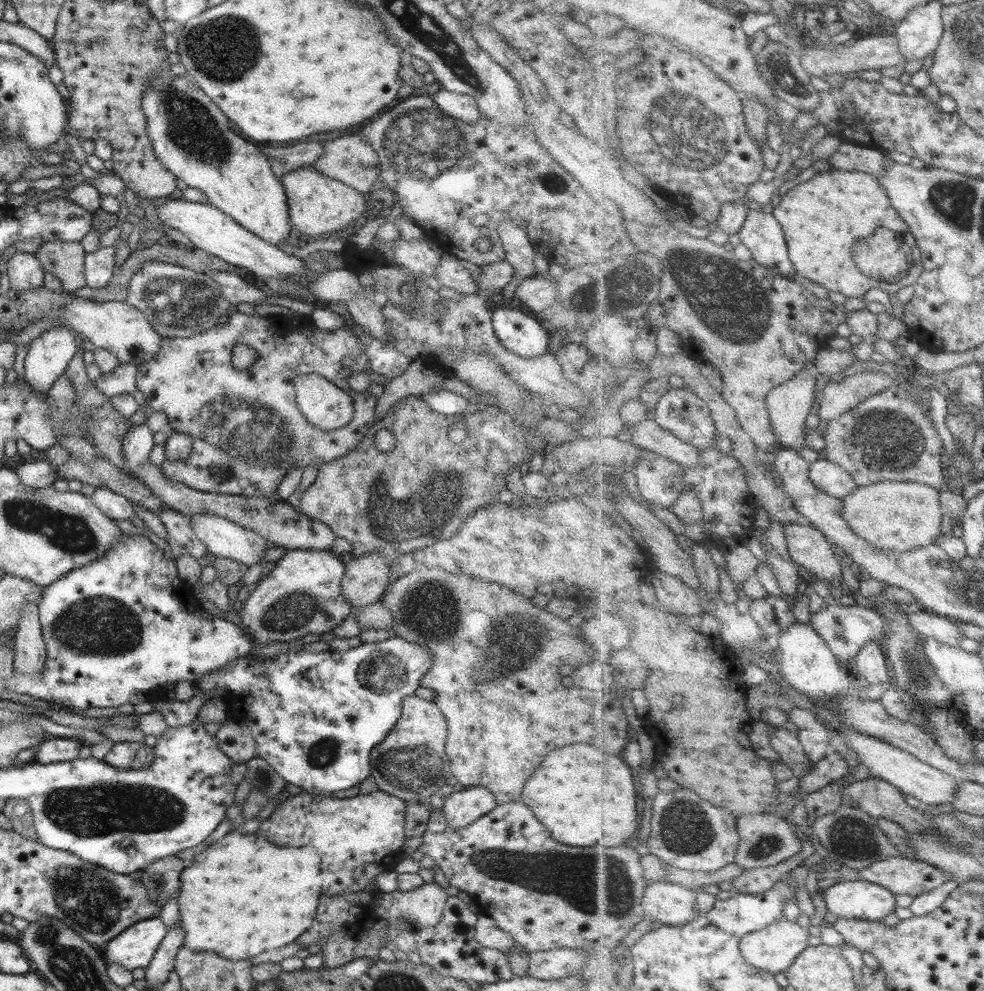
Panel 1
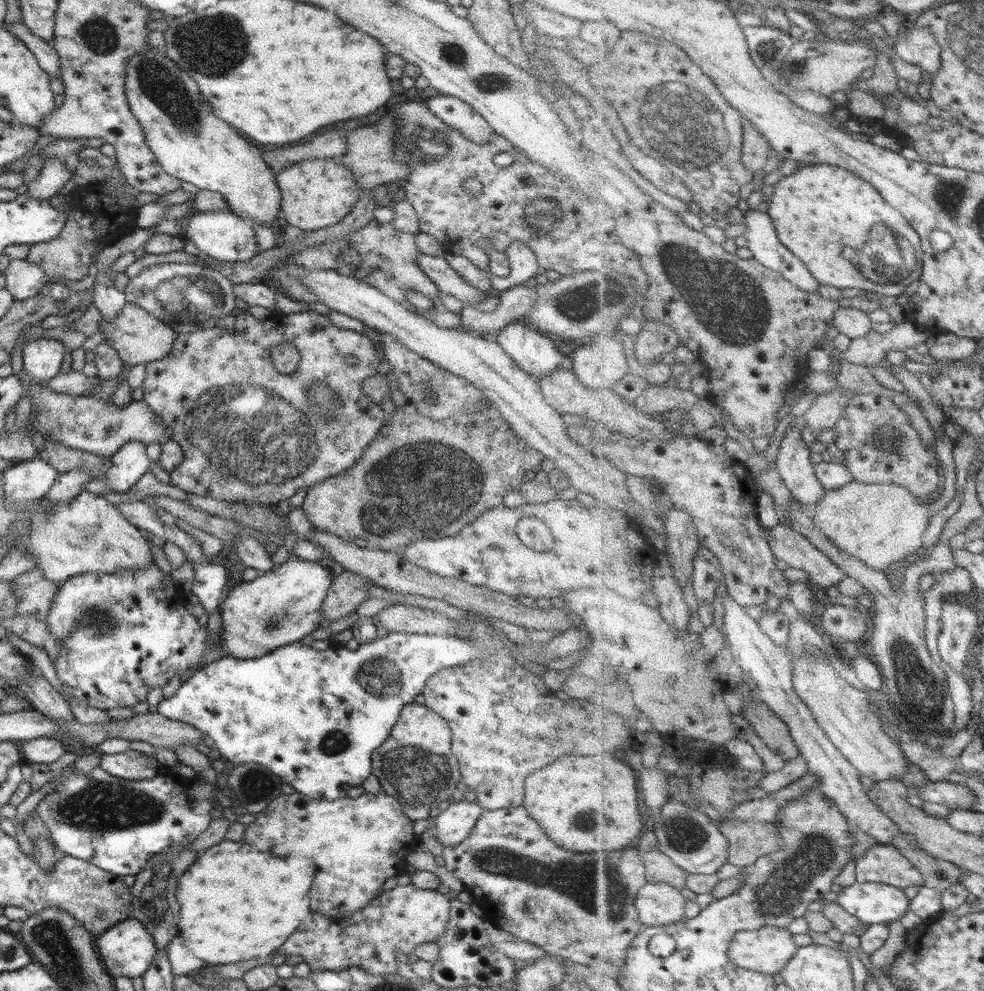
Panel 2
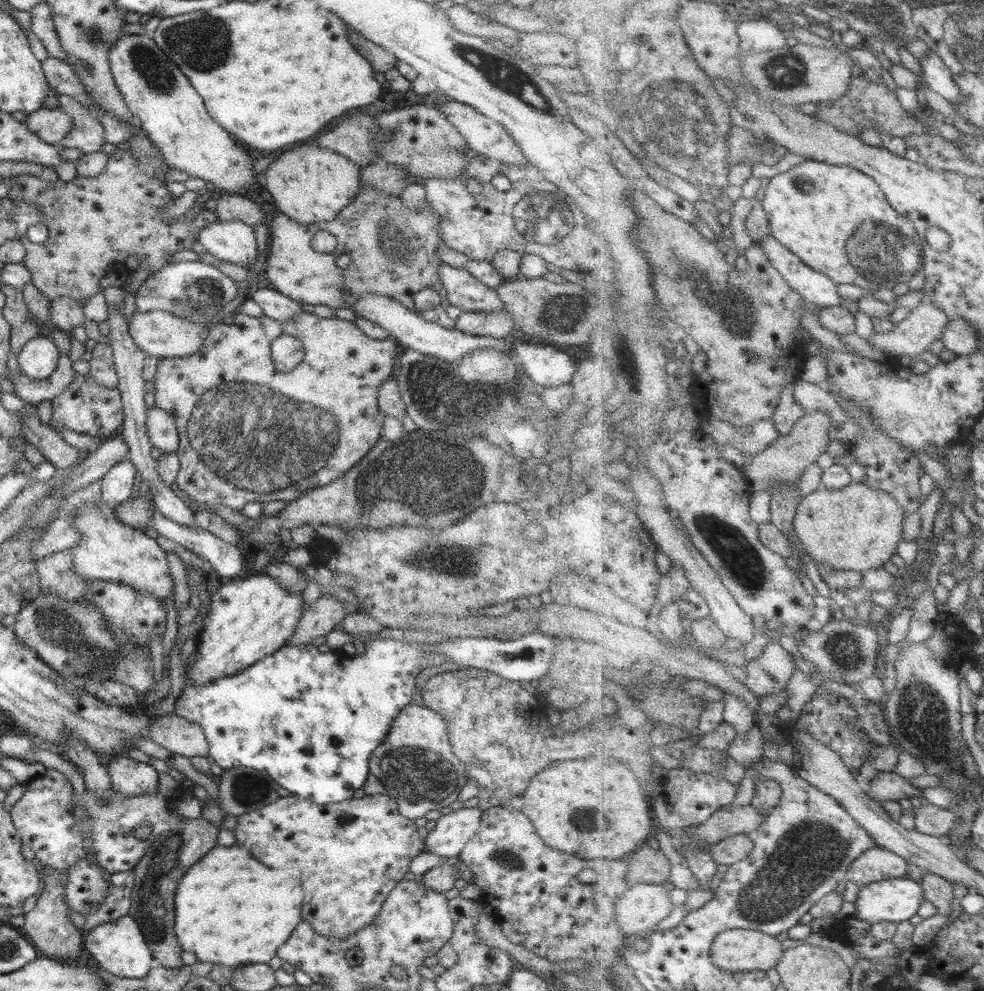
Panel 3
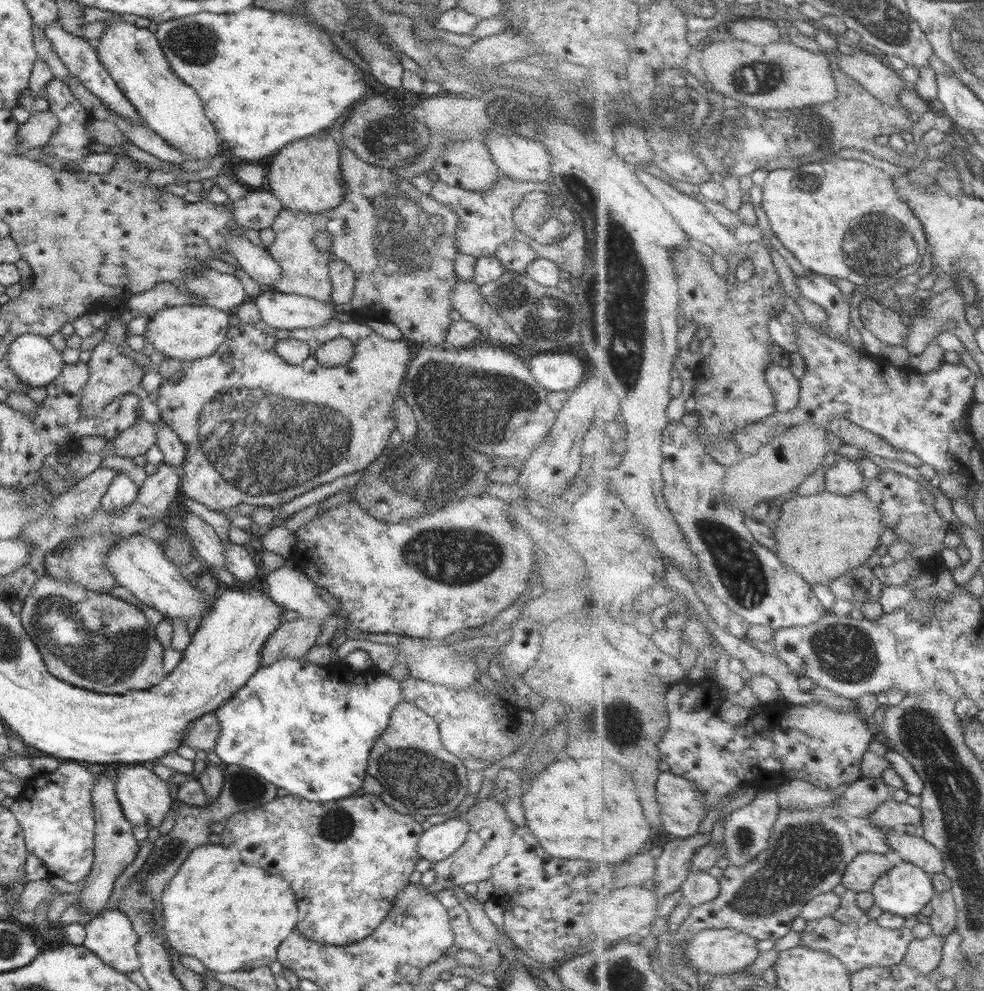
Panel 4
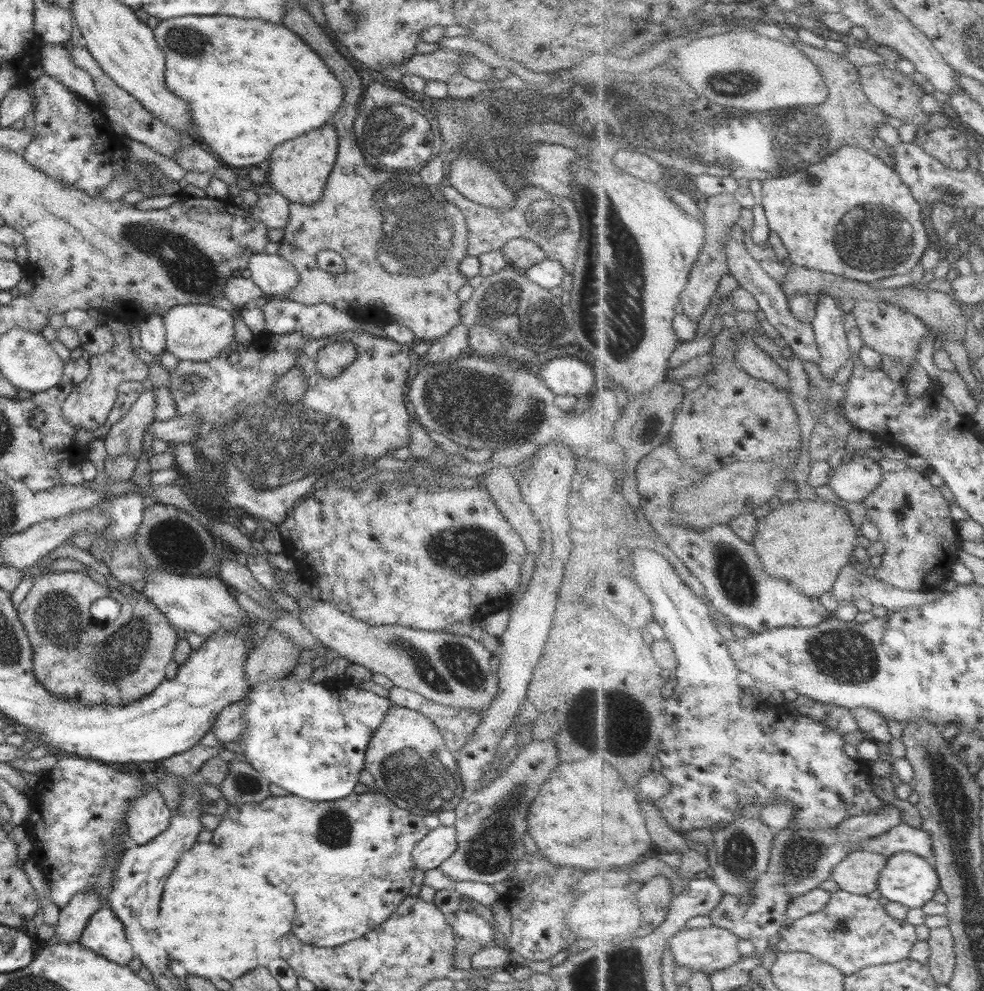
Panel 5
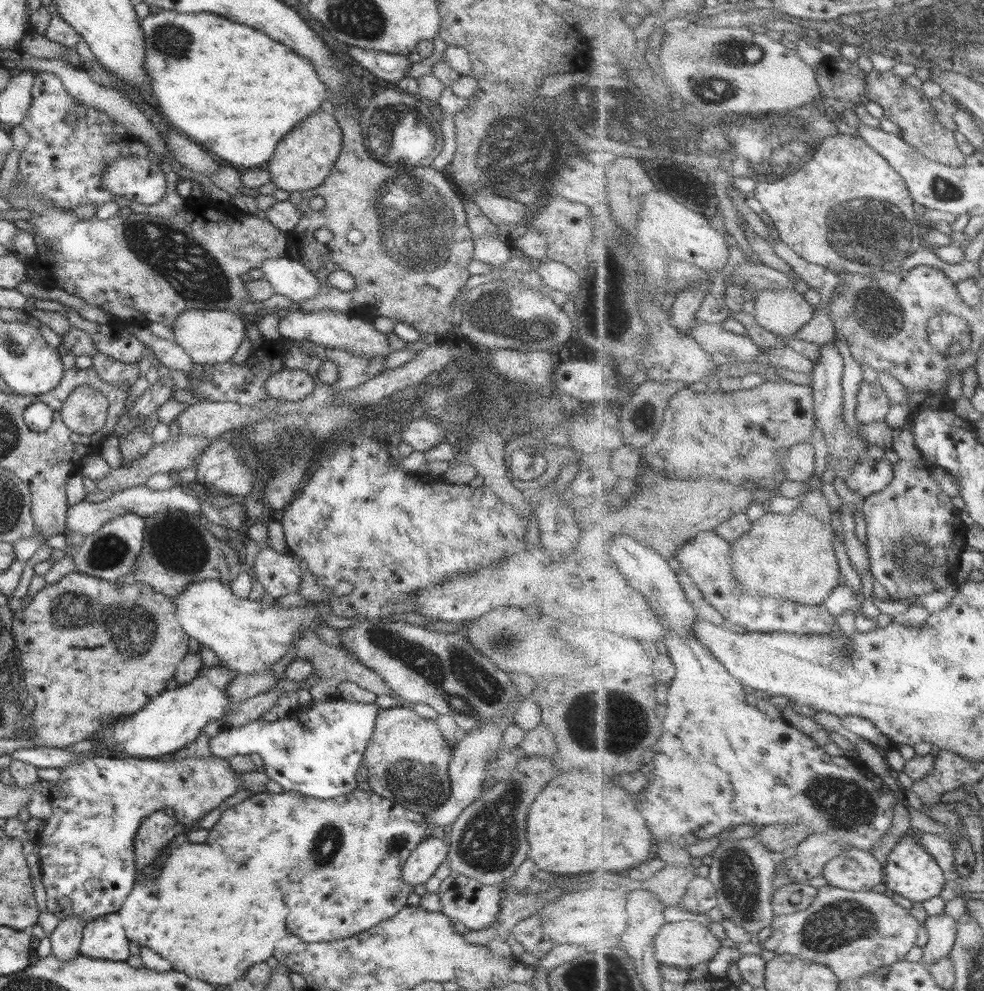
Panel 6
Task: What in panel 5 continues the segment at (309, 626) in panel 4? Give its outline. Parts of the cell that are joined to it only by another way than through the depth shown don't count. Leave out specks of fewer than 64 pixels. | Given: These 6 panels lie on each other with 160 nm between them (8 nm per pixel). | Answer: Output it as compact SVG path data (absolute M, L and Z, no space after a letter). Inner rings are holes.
M269 627L260 646L253 648L245 664L249 686L259 685L268 679L288 676L299 664L300 648L283 632Z

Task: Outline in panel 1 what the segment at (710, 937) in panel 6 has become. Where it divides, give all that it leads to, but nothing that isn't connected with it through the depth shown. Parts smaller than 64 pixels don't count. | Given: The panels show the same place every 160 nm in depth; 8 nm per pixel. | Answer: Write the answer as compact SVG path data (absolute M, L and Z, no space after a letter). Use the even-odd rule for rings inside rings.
M787 918L768 929L748 934L741 942L741 949L750 964L774 974L790 970L809 946L809 930Z

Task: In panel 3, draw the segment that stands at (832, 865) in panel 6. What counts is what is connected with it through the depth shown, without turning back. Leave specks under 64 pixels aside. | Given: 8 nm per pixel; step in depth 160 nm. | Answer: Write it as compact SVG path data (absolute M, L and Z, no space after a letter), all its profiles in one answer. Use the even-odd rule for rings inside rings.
M884 847L868 850L848 872L848 882L856 882L861 887L908 876L908 860Z

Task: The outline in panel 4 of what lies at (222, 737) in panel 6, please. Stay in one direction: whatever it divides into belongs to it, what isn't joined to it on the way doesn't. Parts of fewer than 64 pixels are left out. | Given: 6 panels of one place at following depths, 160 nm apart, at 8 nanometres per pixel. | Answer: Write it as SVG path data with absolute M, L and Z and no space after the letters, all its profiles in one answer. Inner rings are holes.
M280 659L271 665L260 667L226 702L223 702L213 713L220 723L218 738L216 739L214 752L220 758L223 767L236 764L255 770L262 778L277 786L284 788L289 795L306 798L310 802L330 802L353 796L356 790L363 787L366 775L370 751L374 743L385 733L390 722L392 711L402 701L403 690L401 682L392 678L389 672L380 671L378 668L367 672L342 672L342 677L337 678L330 666L313 665L306 659Z

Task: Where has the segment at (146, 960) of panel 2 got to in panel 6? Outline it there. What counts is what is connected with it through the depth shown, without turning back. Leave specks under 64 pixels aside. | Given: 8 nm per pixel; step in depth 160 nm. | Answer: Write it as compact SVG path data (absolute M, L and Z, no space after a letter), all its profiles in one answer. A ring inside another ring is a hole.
M117 913L106 914L87 922L79 953L109 961L126 961L130 956L128 944L121 917Z

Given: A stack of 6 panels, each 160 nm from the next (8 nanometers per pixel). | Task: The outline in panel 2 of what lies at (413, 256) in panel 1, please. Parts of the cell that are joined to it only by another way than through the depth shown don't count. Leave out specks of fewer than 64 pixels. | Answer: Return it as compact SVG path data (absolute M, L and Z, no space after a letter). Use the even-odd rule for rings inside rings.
M420 253L415 260L420 270L434 281L440 291L455 296L464 305L471 305L474 302L490 297L491 291L480 292L470 286L463 278L455 273L455 270L448 264L445 257L430 256ZM468 301L471 303L469 304Z

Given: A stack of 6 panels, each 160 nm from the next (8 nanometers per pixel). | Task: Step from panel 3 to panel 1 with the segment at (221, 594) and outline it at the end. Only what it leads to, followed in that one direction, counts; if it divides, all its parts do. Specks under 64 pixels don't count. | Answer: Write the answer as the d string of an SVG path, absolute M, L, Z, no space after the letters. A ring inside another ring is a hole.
M298 549L286 550L281 559L276 562L268 577L260 579L250 593L244 608L237 607L242 622L252 632L248 637L259 646L271 642L289 642L300 639L307 634L331 632L344 619L355 611L353 604L343 595L341 584L345 573L345 564L331 550Z

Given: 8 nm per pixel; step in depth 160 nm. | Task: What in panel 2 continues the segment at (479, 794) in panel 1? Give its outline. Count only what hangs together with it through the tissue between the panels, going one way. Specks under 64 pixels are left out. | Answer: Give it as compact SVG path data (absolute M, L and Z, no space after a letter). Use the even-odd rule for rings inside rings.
M456 801L436 816L435 827L443 847L456 846L468 838L484 808L478 801Z

